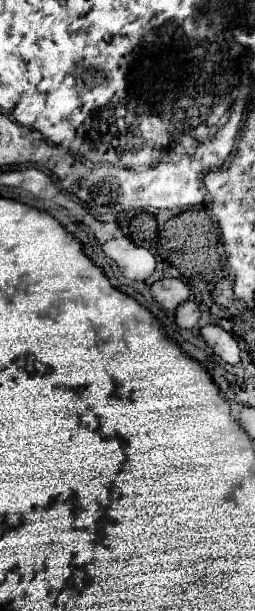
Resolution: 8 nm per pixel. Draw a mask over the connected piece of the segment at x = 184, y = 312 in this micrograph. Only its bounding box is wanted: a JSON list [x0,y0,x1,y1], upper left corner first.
[175,300,201,328]

